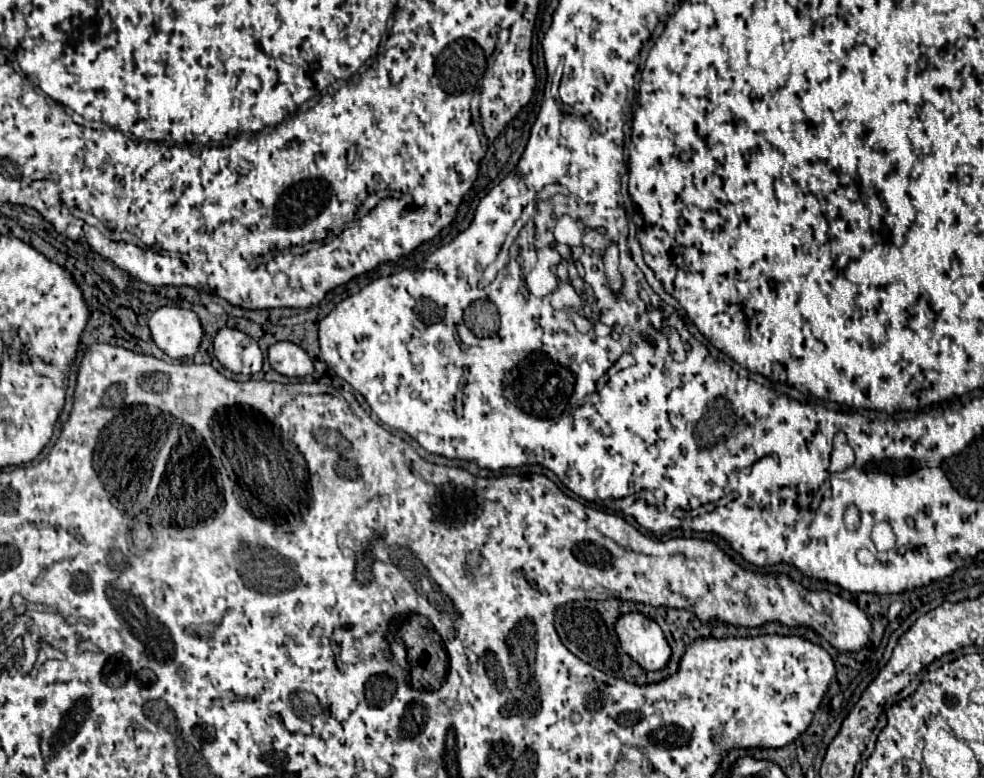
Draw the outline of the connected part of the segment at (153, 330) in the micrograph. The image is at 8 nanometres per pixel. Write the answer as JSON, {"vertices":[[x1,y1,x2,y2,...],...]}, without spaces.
{"vertices":[[160,307,148,321,152,341,170,359,190,359,196,355,202,339,198,315,180,307]]}

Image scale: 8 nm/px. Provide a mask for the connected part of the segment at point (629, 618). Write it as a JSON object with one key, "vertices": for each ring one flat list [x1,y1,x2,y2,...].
{"vertices":[[628,613,616,623,616,633,620,637,622,649,642,669,662,671,668,665,672,649,656,621,640,613]]}

